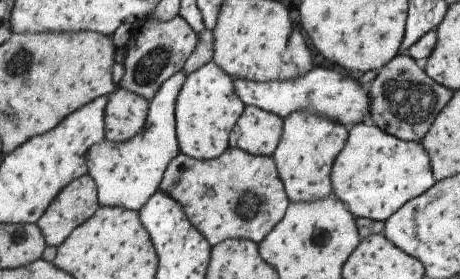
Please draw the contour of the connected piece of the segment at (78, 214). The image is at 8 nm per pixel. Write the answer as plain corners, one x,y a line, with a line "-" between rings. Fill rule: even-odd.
88,173
67,184
37,222
47,246
59,247
99,207
97,186

